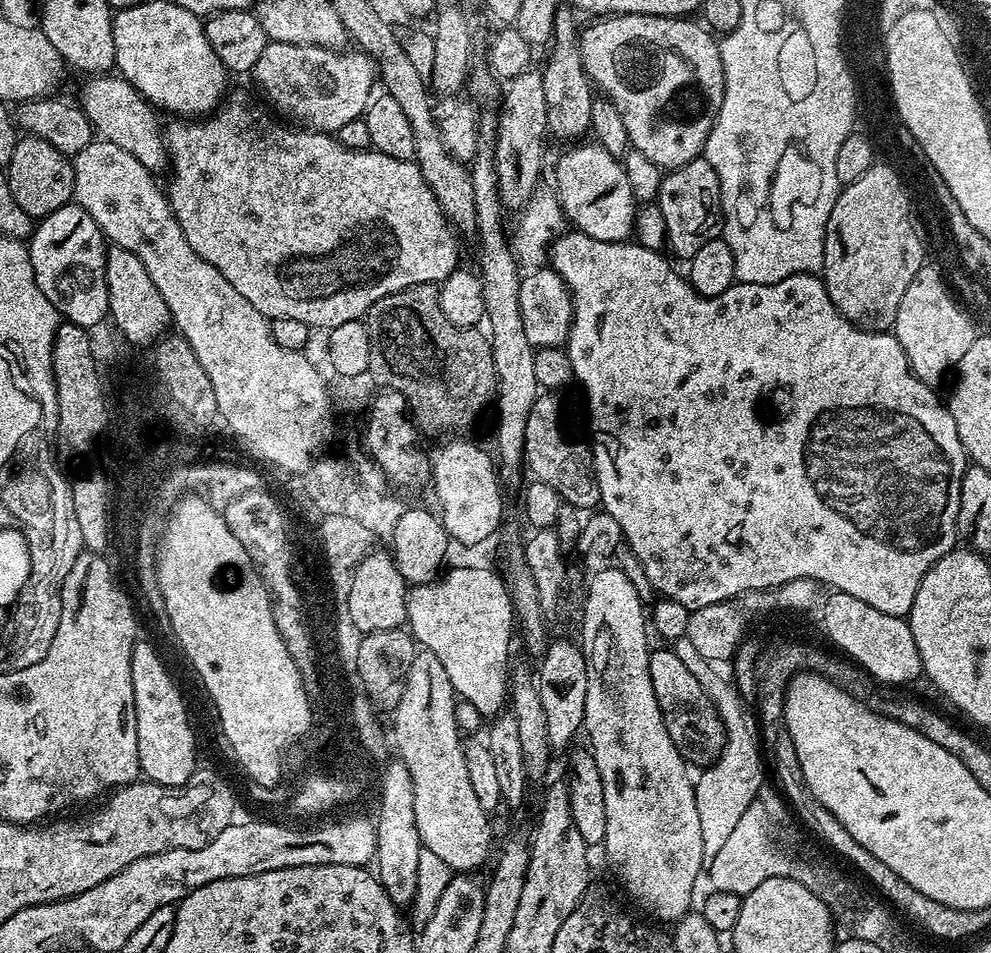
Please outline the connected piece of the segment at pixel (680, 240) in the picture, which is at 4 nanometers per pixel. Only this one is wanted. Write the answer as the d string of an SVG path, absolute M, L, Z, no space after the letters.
M697 158L681 168L671 169L660 181L658 197L660 213L664 219L664 235L667 247L684 262L698 254L706 242L717 239L724 226L724 207L720 204L720 179L710 162Z

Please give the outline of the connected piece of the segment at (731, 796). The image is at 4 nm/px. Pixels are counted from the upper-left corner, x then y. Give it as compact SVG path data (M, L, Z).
M685 638L675 641L674 651L678 658L698 678L702 690L712 699L724 728L724 748L716 762L707 765L695 779L695 805L698 808L698 818L701 819L702 833L702 864L703 869L712 866L712 861L719 853L735 825L744 814L746 808L759 797L759 790L764 780L764 766L762 764L762 736L760 740L760 723L755 711L748 710L744 705L745 697L731 679L720 676L721 670L715 663L702 658L693 643Z

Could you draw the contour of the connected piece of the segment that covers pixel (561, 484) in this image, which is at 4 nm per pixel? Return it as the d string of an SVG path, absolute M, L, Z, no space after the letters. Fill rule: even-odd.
M537 395L534 406L526 418L526 442L524 443L524 464L532 471L532 480L546 482L553 490L558 490L563 503L574 506L577 510L597 507L600 504L600 491L596 480L596 469L592 466L592 453L589 445L575 444L564 433L560 425L560 404L555 395Z

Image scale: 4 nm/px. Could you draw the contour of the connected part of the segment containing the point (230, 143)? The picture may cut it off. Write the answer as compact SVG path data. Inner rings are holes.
M234 92L215 112L203 118L176 118L171 121L172 125L164 128L164 142L168 146L172 172L166 183L166 195L178 218L178 226L182 226L182 234L186 234L186 242L194 246L194 254L206 258L210 266L214 266L218 274L222 274L222 278L226 278L226 282L230 282L230 286L234 286L234 290L238 290L238 294L254 306L254 310L278 320L294 318L294 322L302 322L309 330L331 330L334 326L342 326L342 322L367 317L374 302L390 294L419 284L436 284L456 271L461 263L460 248L456 245L457 233L444 216L415 160L399 160L375 150L348 148L335 135L326 132L297 130L287 123L278 122L263 103L255 104L246 93Z

